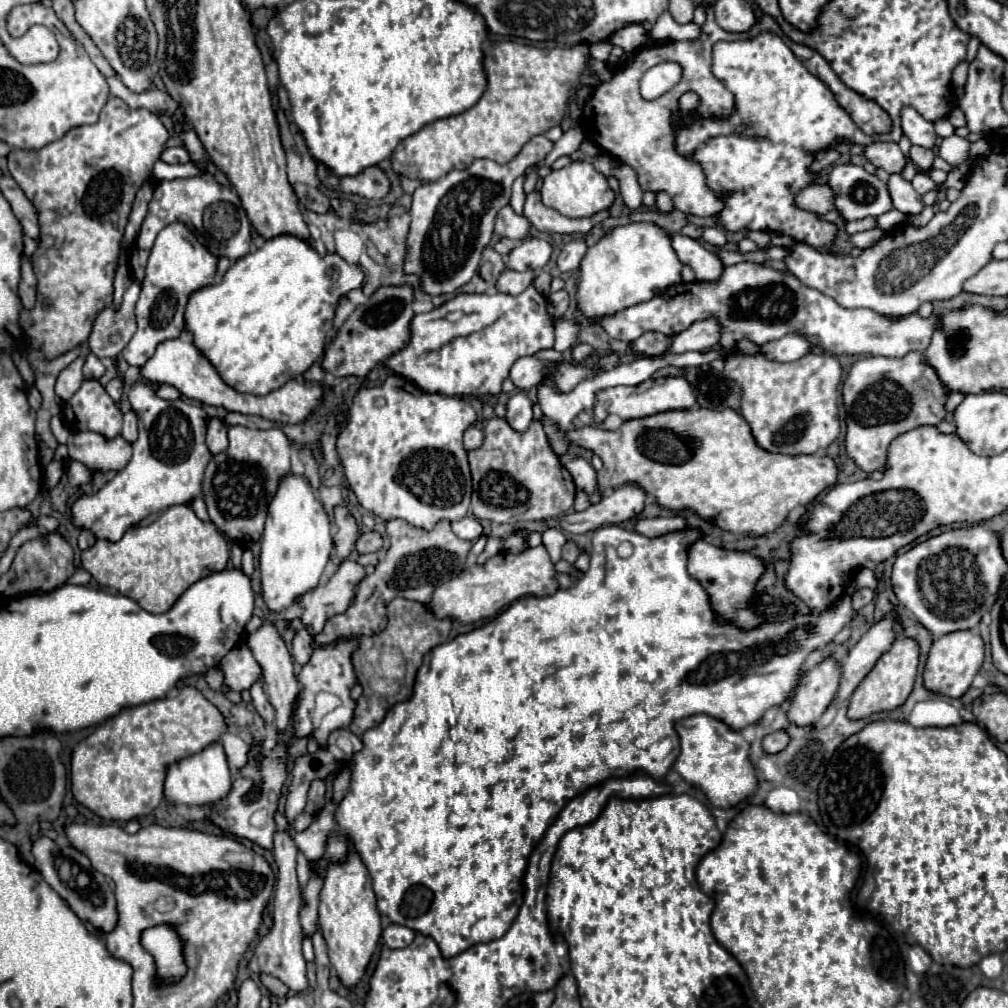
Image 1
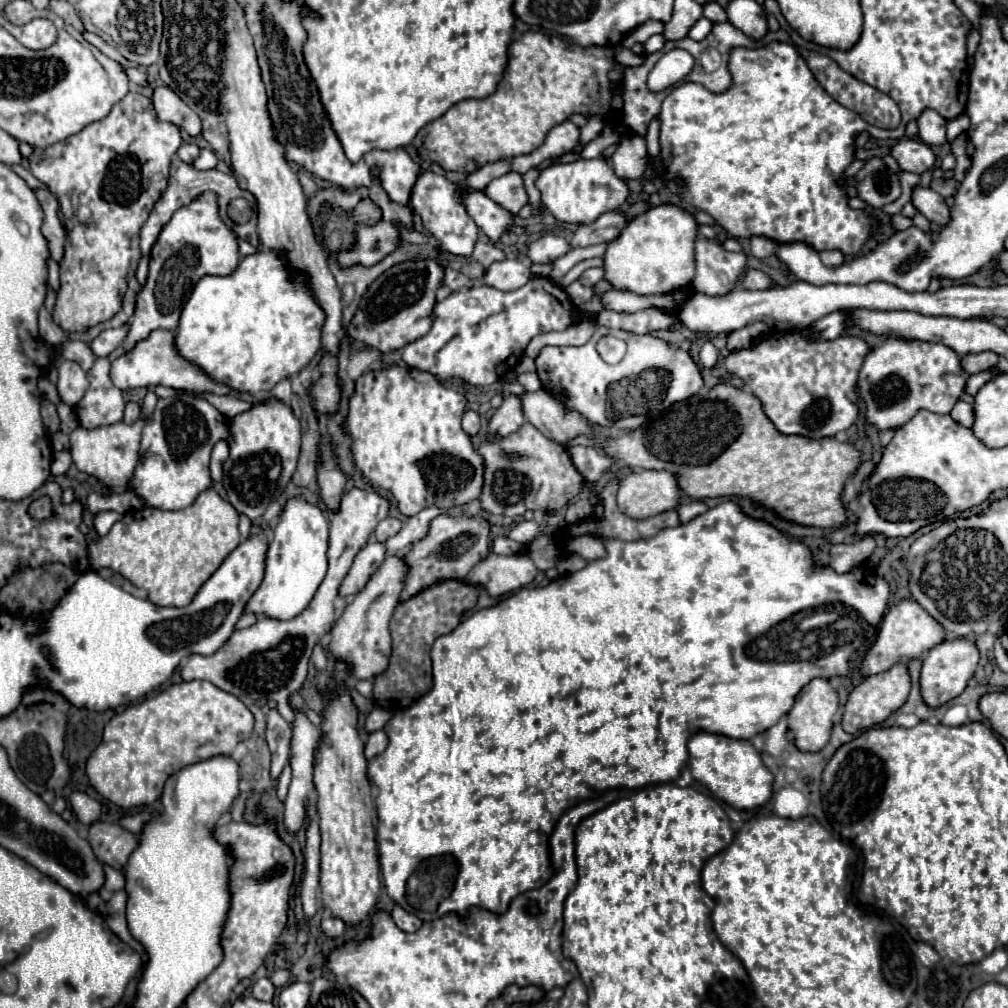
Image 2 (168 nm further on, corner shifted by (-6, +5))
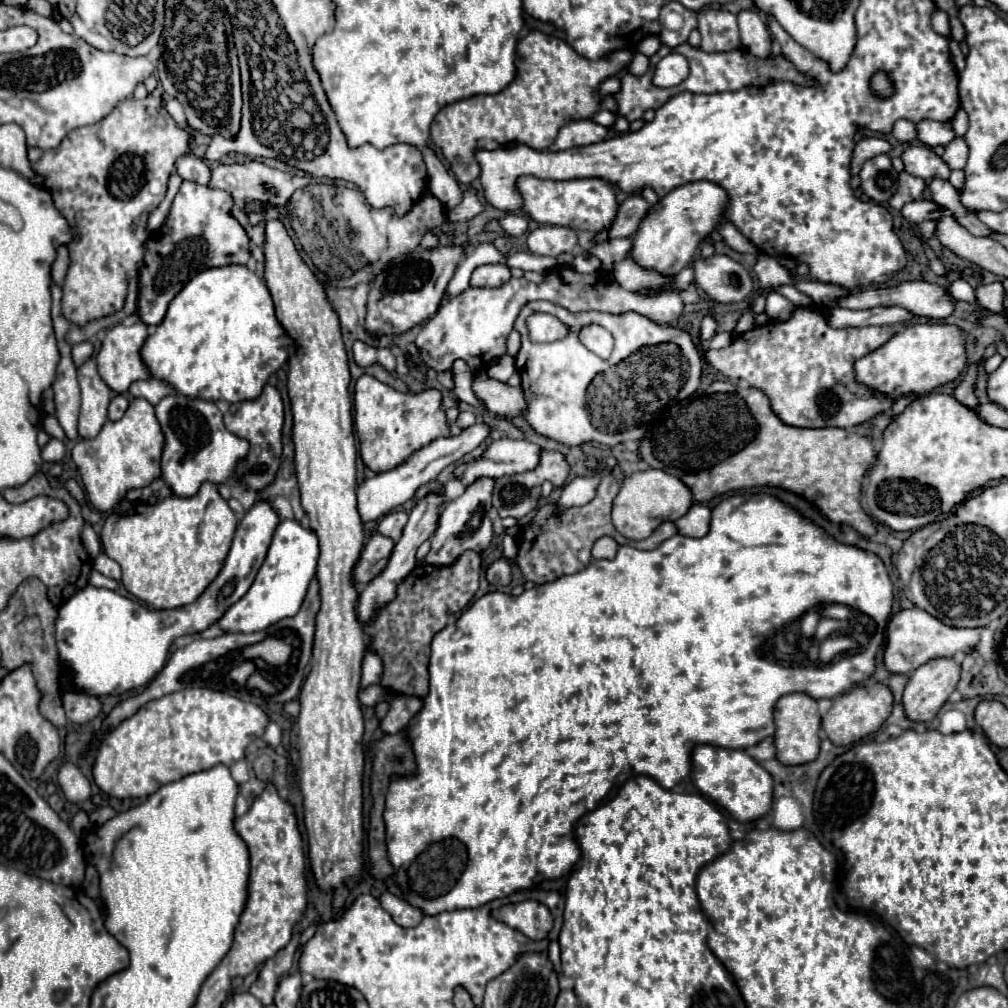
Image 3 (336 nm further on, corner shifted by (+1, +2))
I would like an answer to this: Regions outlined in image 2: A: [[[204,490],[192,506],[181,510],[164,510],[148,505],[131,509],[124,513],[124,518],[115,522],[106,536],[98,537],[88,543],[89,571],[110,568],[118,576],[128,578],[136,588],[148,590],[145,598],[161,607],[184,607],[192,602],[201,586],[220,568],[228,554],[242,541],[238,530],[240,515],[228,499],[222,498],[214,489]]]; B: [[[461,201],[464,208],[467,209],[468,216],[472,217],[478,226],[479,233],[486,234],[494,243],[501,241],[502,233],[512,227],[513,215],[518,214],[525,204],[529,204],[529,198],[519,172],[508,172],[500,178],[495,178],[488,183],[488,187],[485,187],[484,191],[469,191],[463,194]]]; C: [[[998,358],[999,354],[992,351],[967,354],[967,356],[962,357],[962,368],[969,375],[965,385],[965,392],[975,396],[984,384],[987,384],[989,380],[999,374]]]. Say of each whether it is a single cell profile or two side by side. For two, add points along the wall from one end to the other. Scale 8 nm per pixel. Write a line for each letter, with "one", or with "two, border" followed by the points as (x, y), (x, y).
A: one
B: two, border (482, 193), (485, 193), (512, 215)
C: two, border (996, 365), (982, 371), (969, 375)

